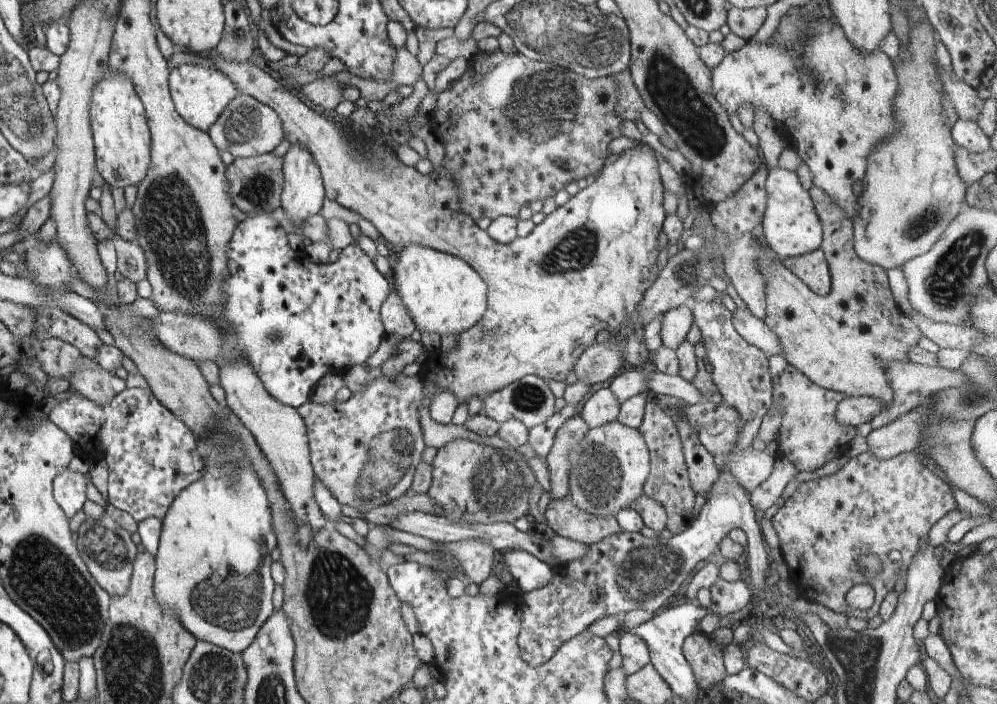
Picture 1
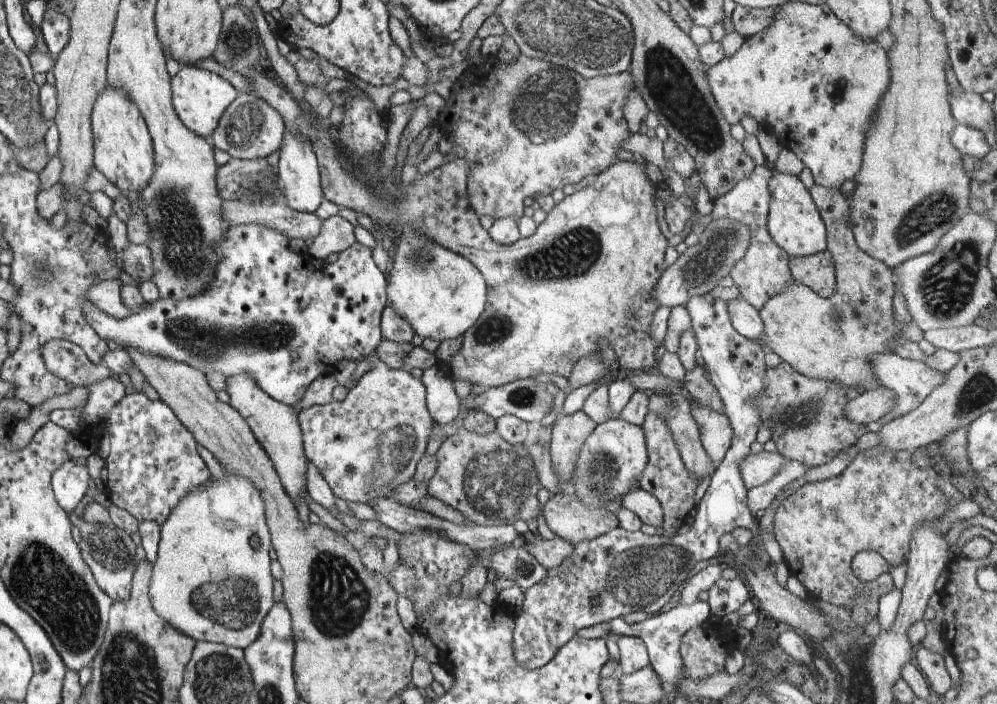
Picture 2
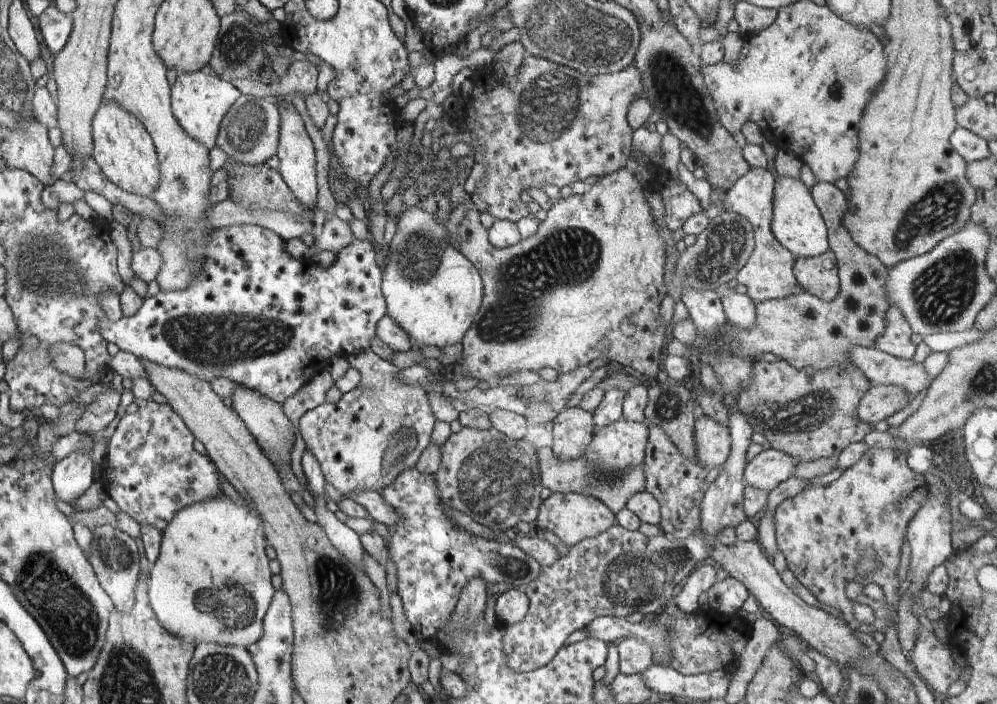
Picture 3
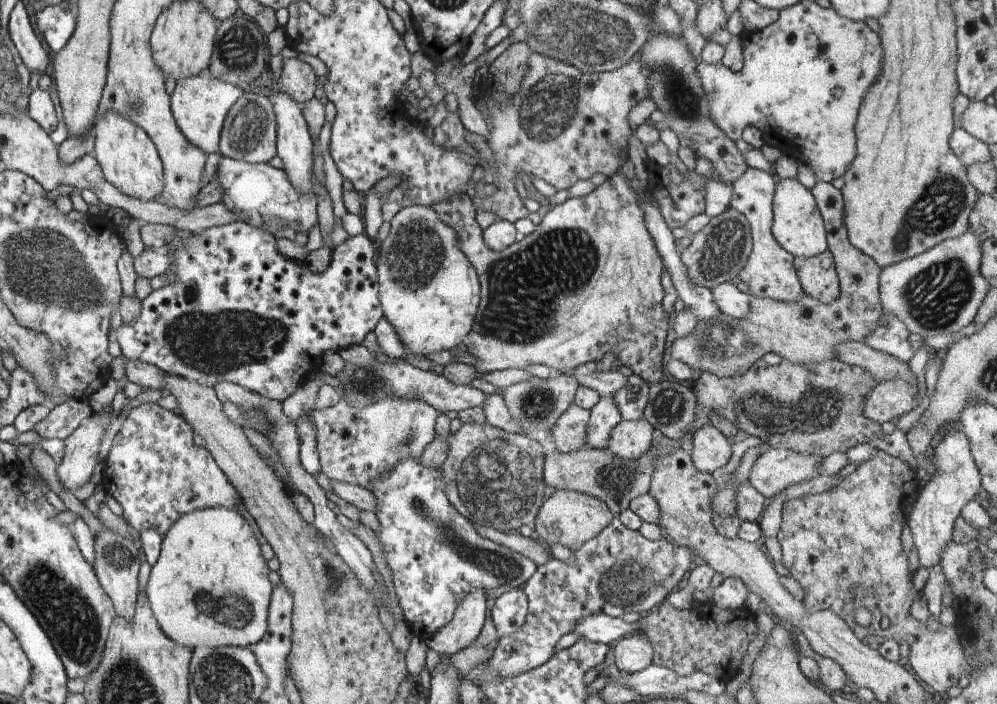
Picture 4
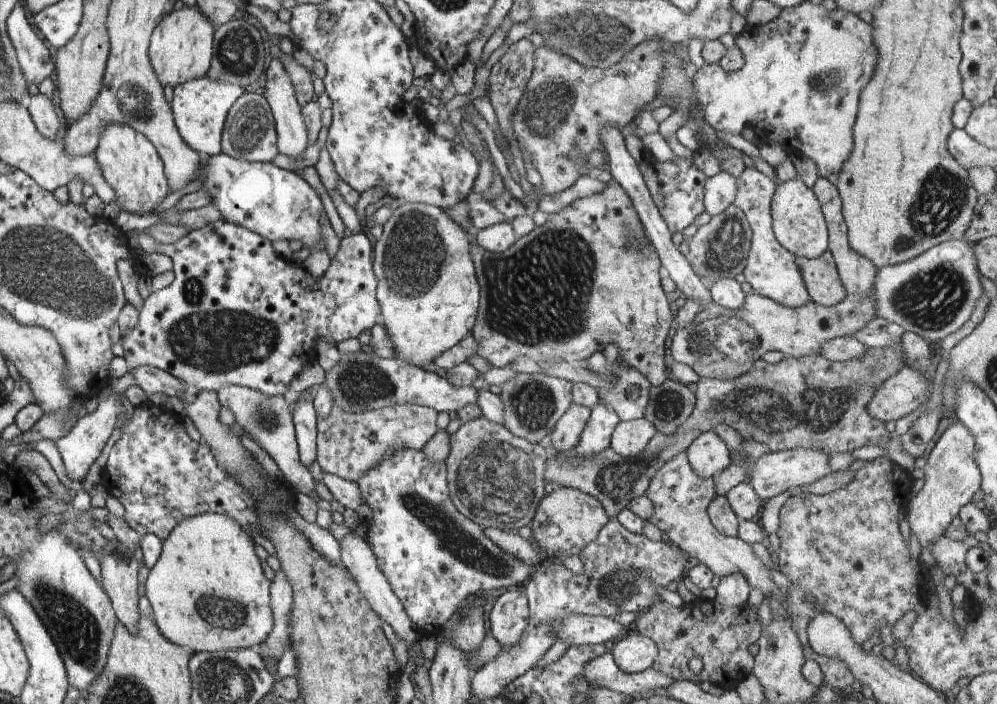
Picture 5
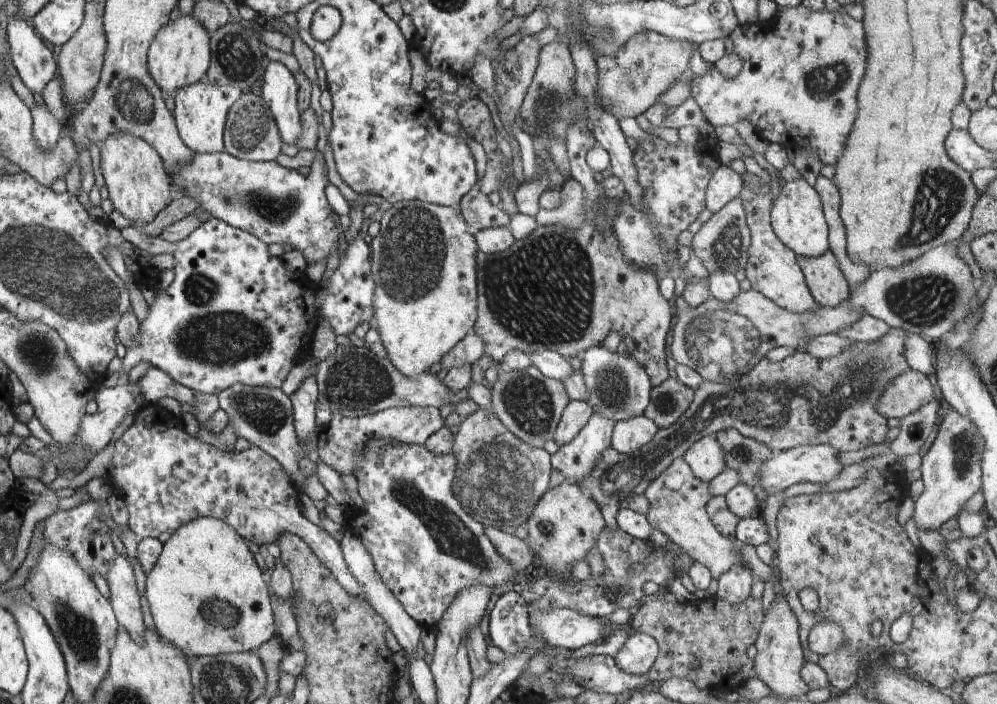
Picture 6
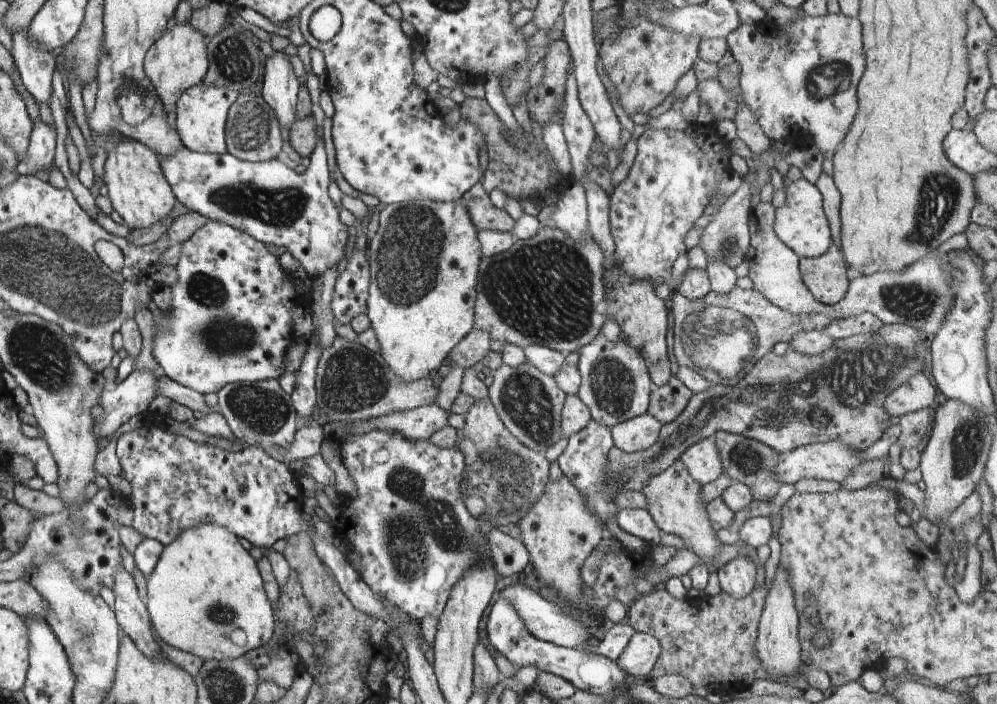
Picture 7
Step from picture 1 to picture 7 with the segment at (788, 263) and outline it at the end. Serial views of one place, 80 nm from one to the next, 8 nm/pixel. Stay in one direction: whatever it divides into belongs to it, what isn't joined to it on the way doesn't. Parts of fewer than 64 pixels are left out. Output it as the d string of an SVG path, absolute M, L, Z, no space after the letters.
M835 240L818 258L801 258L799 271L812 296L825 305L839 303L849 289L852 277L841 246Z

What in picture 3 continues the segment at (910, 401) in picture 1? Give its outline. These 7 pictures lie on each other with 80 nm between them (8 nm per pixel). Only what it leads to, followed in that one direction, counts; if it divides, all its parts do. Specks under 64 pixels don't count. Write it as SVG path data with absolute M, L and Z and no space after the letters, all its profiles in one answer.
M854 346L848 350L848 360L855 365L869 380L870 384L900 386L908 392L908 400L914 400L917 393L927 392L933 379L928 376L923 364L916 364L912 359L900 359L875 347Z

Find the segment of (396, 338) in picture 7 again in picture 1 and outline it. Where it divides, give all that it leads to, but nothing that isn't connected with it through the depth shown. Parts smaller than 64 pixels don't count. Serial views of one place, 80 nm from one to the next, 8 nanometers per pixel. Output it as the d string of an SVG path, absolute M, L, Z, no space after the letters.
M408 246L398 251L393 269L394 287L421 333L458 336L472 328L486 312L486 283L464 260L426 246Z

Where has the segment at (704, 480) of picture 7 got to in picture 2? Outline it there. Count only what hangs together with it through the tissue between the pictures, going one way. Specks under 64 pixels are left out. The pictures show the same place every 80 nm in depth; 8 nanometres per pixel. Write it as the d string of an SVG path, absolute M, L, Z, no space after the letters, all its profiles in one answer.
M694 405L692 418L698 426L700 441L710 460L716 465L725 458L733 436L730 418L725 412L715 412L710 408L700 410L704 406Z

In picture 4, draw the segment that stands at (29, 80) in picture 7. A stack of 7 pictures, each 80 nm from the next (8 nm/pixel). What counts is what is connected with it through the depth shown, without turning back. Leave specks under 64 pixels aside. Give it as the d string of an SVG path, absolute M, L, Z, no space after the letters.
M22 2L17 3L12 10L11 15L11 36L12 41L15 42L16 48L19 49L20 56L23 57L24 64L32 70L32 72L40 72L45 74L50 67L50 60L48 54L42 46L42 42L38 40L32 22L28 17L28 10Z

